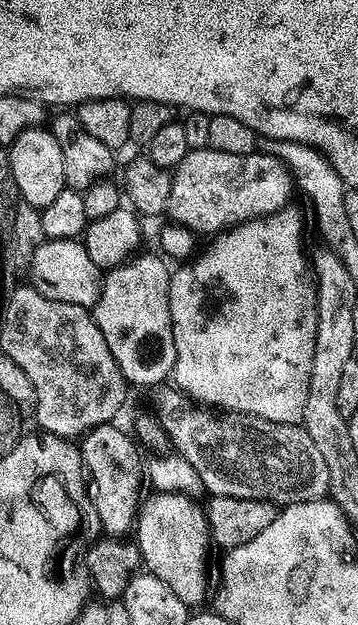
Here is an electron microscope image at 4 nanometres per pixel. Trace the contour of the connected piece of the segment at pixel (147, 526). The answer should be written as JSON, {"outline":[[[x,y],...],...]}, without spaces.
{"outline":[[[154,492],[152,496],[142,500],[135,522],[135,544],[144,568],[163,579],[184,605],[197,607],[209,585],[205,564],[209,561],[211,542],[204,508],[197,506],[192,496],[183,493]]]}

